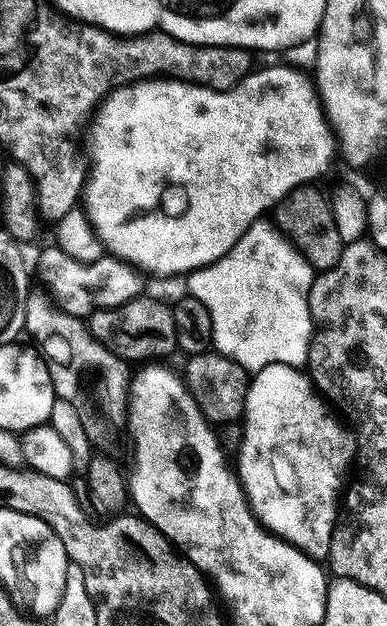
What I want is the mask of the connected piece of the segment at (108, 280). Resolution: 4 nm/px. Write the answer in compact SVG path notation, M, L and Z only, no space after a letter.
M50 244L39 256L38 274L47 292L54 297L53 305L63 313L83 320L89 319L96 310L111 310L143 293L142 282L138 279L139 271L130 263L113 256L103 256L97 262L81 264L69 258L54 244Z

